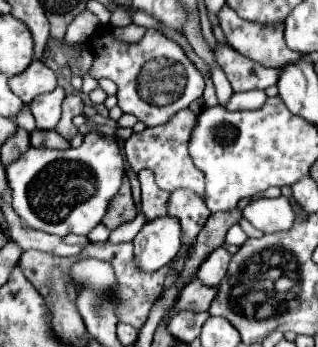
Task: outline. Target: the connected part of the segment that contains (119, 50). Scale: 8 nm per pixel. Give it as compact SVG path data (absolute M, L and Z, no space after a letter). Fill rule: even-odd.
M102 25L96 29L96 33L90 37L90 47L92 47L92 53L94 53L94 63L90 67L90 75L94 79L100 79L100 77L106 77L106 79L112 79L116 85L118 85L118 107L124 111L124 113L130 113L130 115L136 115L138 121L146 123L148 127L156 127L156 125L162 125L166 123L174 113L178 113L180 109L188 107L192 101L200 99L202 97L202 91L204 91L204 77L202 73L194 67L194 63L184 55L182 47L178 43L174 43L172 39L164 37L160 31L156 29L148 29L146 35L138 41L138 43L124 43L124 41L118 41L114 39L112 35L112 27L110 25ZM158 57L166 57L166 59L172 59L176 63L180 63L186 71L186 85L182 89L182 93L178 95L176 101L172 101L170 105L150 105L146 101L140 99L138 95L138 89L136 89L136 77L142 69L142 65L150 59L158 59Z

